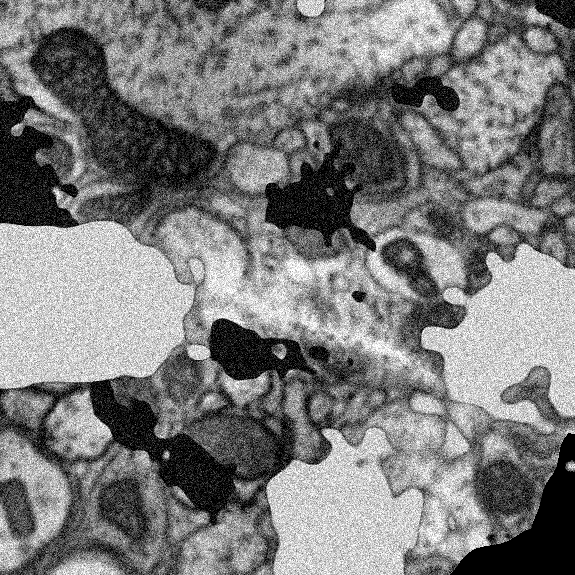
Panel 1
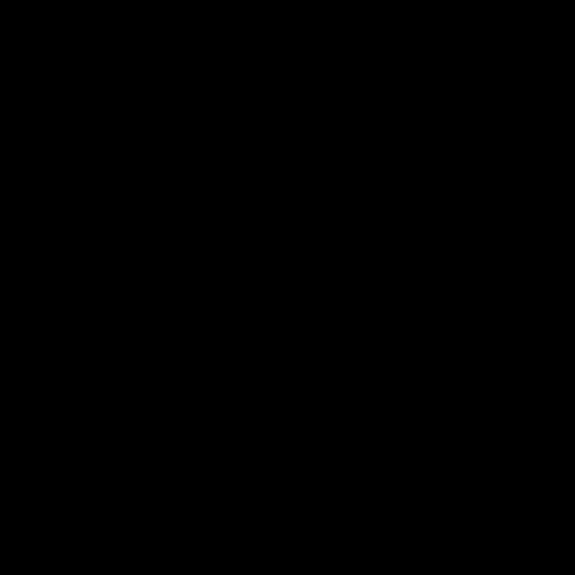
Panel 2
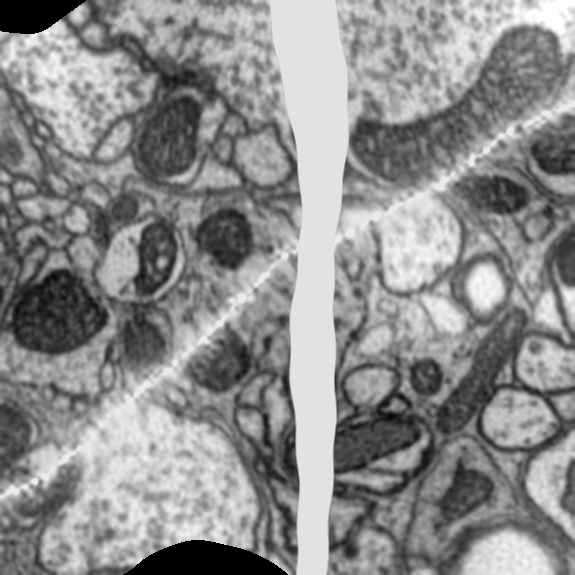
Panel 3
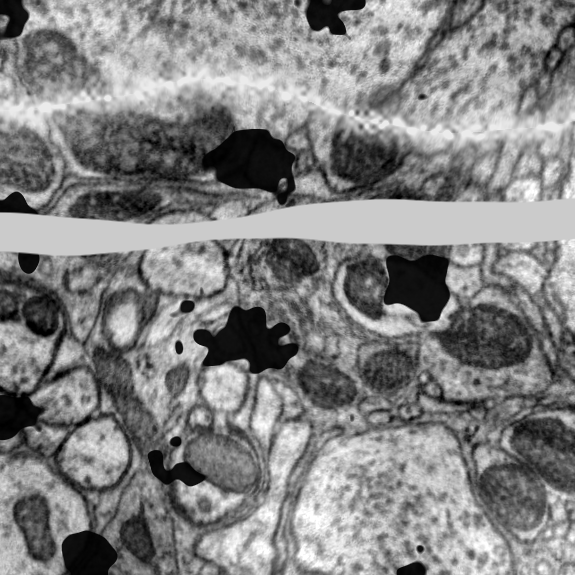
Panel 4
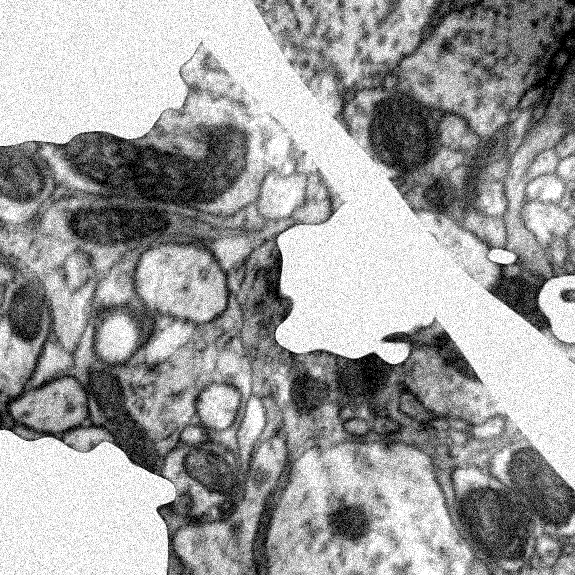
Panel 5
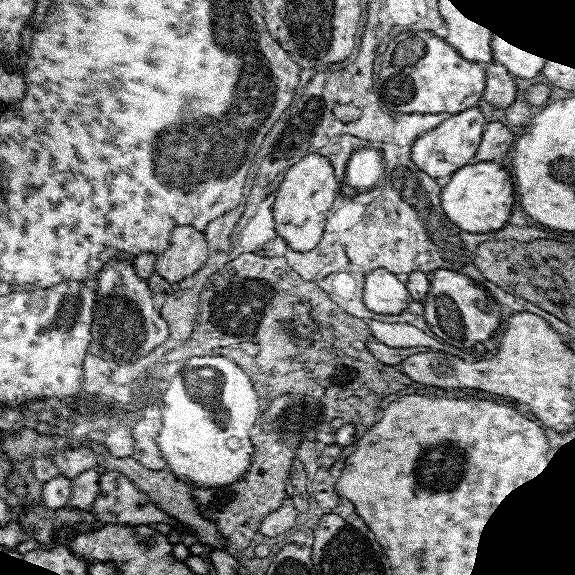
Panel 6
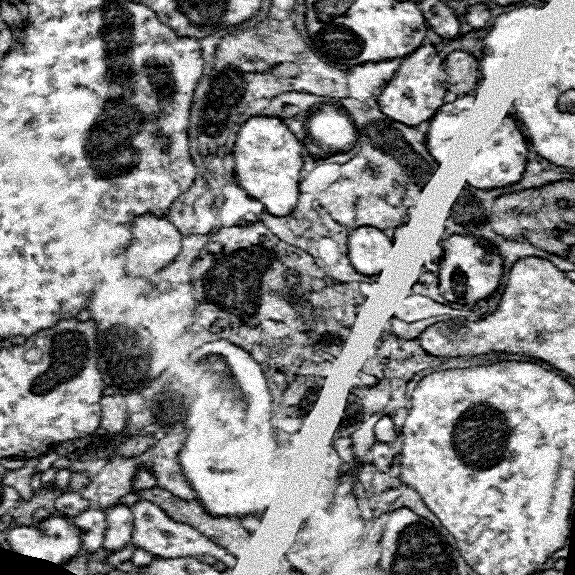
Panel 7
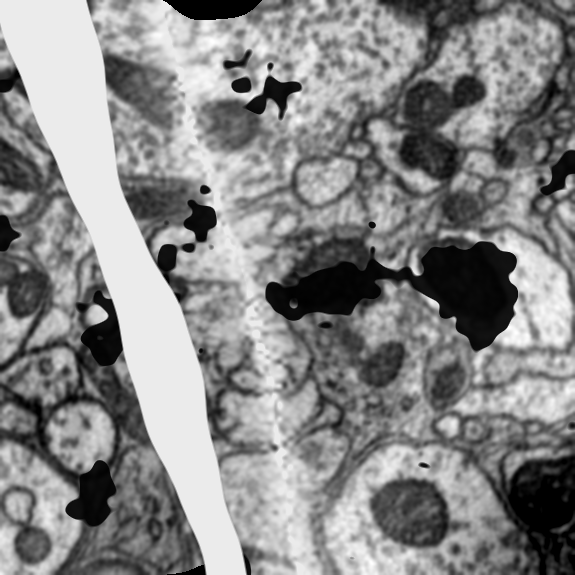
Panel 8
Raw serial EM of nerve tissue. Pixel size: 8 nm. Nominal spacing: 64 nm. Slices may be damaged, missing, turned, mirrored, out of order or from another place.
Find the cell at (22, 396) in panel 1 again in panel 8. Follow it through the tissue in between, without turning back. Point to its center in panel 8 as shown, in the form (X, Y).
(13, 419)

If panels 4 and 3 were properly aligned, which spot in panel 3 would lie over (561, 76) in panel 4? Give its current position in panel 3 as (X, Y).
(9, 111)

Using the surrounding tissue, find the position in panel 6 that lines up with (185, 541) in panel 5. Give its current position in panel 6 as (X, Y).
(530, 331)

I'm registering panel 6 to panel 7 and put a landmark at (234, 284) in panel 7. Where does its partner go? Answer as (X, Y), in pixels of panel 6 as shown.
(244, 312)

